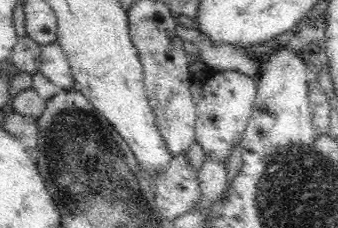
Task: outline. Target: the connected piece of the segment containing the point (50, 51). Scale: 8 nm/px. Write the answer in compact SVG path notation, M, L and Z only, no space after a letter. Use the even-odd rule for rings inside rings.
M57 40L41 48L39 71L61 89L74 89L74 77L66 53Z

